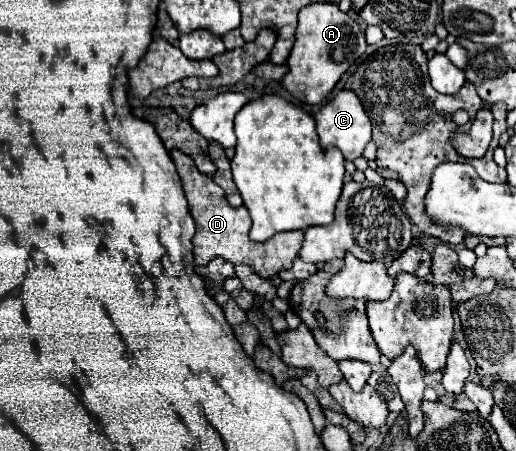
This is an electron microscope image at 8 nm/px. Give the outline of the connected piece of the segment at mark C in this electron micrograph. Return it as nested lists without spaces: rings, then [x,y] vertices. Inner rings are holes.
[[[339,90],[333,96],[333,100],[329,100],[315,114],[315,122],[317,122],[317,134],[319,134],[323,150],[329,146],[335,146],[343,152],[345,160],[351,160],[351,162],[363,154],[367,142],[371,140],[371,120],[363,110],[361,100],[351,90]]]

